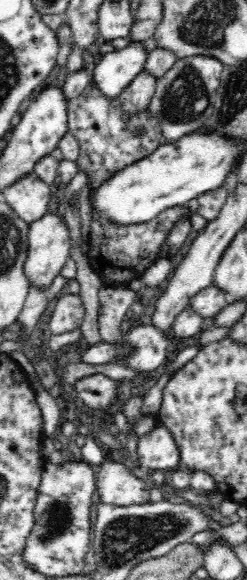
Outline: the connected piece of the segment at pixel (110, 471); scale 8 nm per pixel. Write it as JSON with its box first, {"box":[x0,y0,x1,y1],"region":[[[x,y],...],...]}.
{"box":[95,459,150,506],"region":[[[107,459],[97,472],[95,486],[101,502],[128,506],[150,501],[146,482],[134,476],[124,465]]]}

